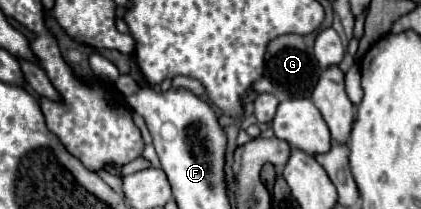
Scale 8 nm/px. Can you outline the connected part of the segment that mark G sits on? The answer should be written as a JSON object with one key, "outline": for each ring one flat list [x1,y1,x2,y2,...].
{"outline":[[315,32,311,34,283,34,277,36,267,44,267,54,265,54,265,78,271,80,275,88,283,88,283,92,291,98,309,98,317,76,319,76,319,66,315,66,313,58,313,40]]}

